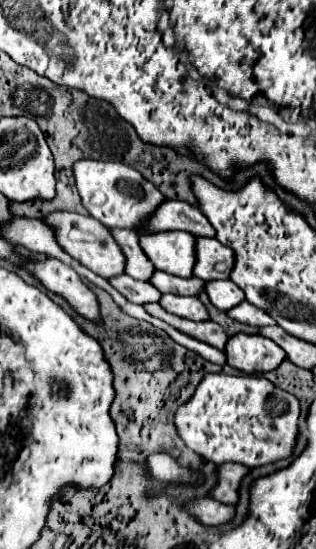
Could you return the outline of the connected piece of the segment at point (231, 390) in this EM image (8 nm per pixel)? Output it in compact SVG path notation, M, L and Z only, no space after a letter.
M212 373L204 375L194 395L178 407L174 425L186 447L206 461L216 465L234 461L246 467L258 467L292 453L298 435L298 417L298 399L268 383L268 379L258 375Z

